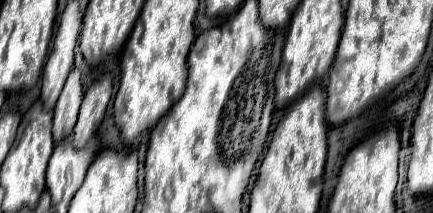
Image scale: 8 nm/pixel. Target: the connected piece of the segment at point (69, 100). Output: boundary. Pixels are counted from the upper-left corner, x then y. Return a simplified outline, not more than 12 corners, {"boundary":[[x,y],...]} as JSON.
{"boundary":[[73,68],[53,110],[53,138],[73,132],[81,100],[81,72]]}

